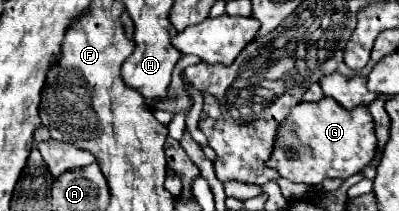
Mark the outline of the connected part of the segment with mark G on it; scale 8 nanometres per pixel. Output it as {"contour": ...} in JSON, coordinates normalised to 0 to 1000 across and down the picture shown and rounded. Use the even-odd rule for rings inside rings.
{"contour":[[[807,464],[797,483],[752,483],[732,512],[712,588],[722,588],[717,616],[732,621],[702,630],[697,616],[697,654],[687,664],[687,711],[667,787],[692,787],[702,834],[722,844],[727,863],[797,882],[817,844],[867,853],[872,834],[897,825],[942,730],[947,673],[932,550],[917,502],[867,521],[842,493],[842,474],[822,464]]]}

